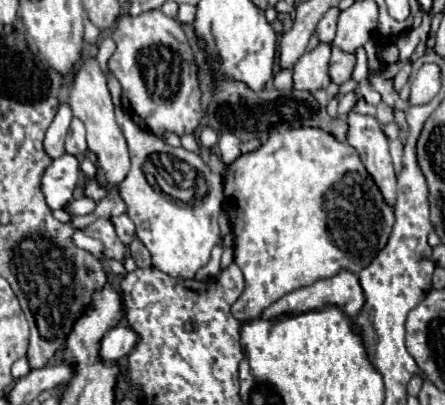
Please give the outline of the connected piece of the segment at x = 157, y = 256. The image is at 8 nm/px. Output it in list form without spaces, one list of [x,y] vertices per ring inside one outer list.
[[[104,38],[98,44],[98,64],[108,80],[108,90],[110,96],[116,104],[116,122],[124,132],[124,138],[128,138],[128,148],[130,148],[130,160],[132,160],[132,168],[126,176],[126,180],[120,184],[120,194],[124,198],[124,202],[128,204],[128,216],[132,218],[132,222],[136,224],[136,236],[146,244],[146,248],[152,254],[152,266],[162,270],[168,276],[174,278],[194,278],[194,274],[208,264],[210,260],[210,252],[212,248],[218,244],[220,240],[220,227],[218,218],[222,212],[222,202],[224,202],[224,188],[222,188],[222,176],[214,174],[208,164],[194,152],[188,152],[184,148],[172,148],[170,144],[166,144],[164,140],[144,132],[142,128],[138,128],[132,118],[122,110],[120,102],[120,82],[110,74],[106,60],[112,56],[114,52],[114,42],[112,38]]]

